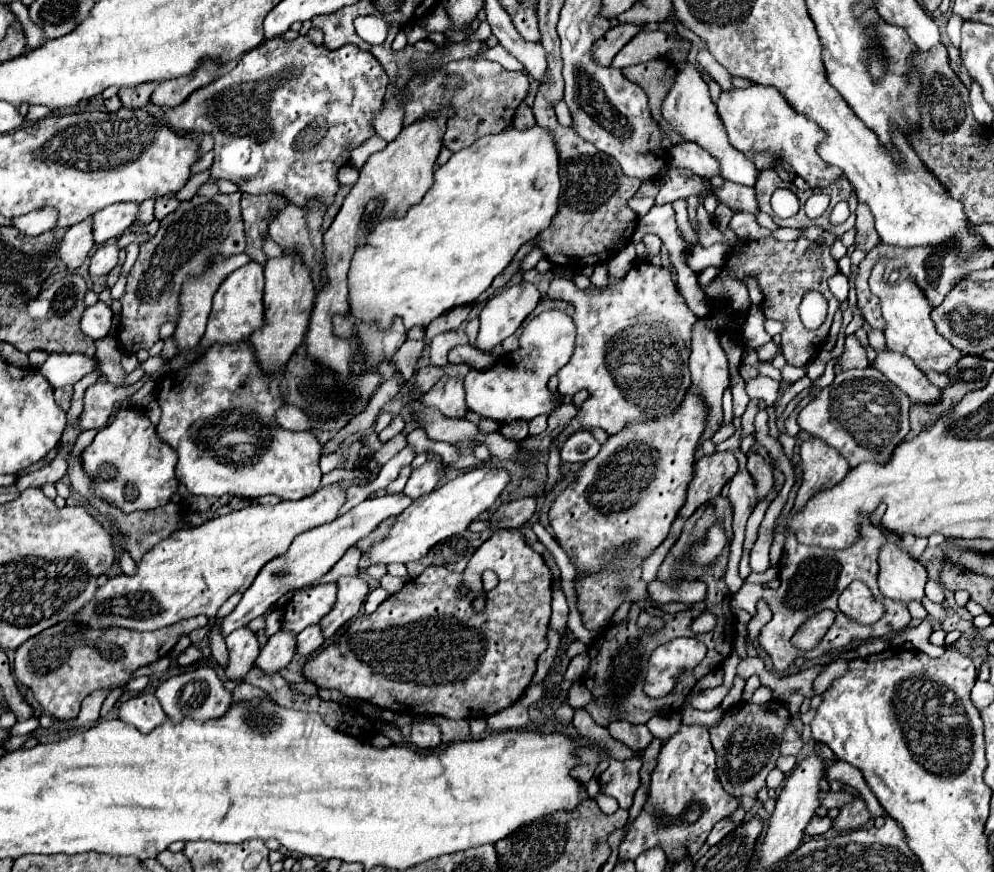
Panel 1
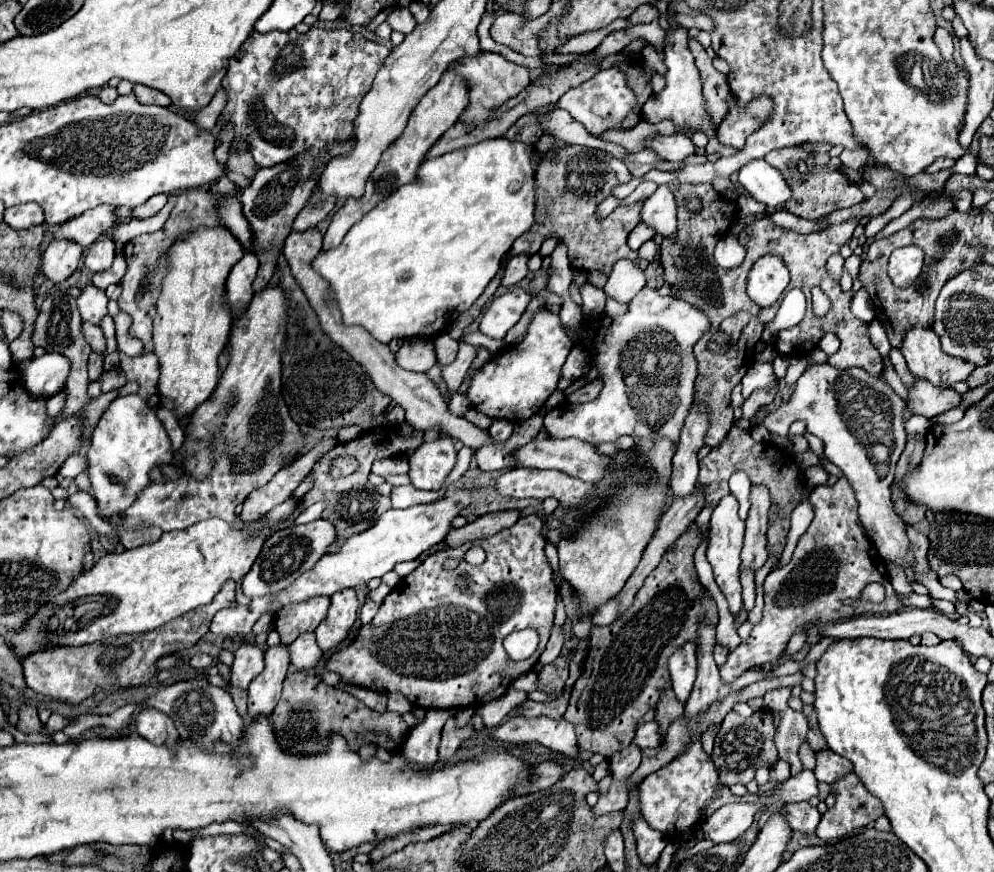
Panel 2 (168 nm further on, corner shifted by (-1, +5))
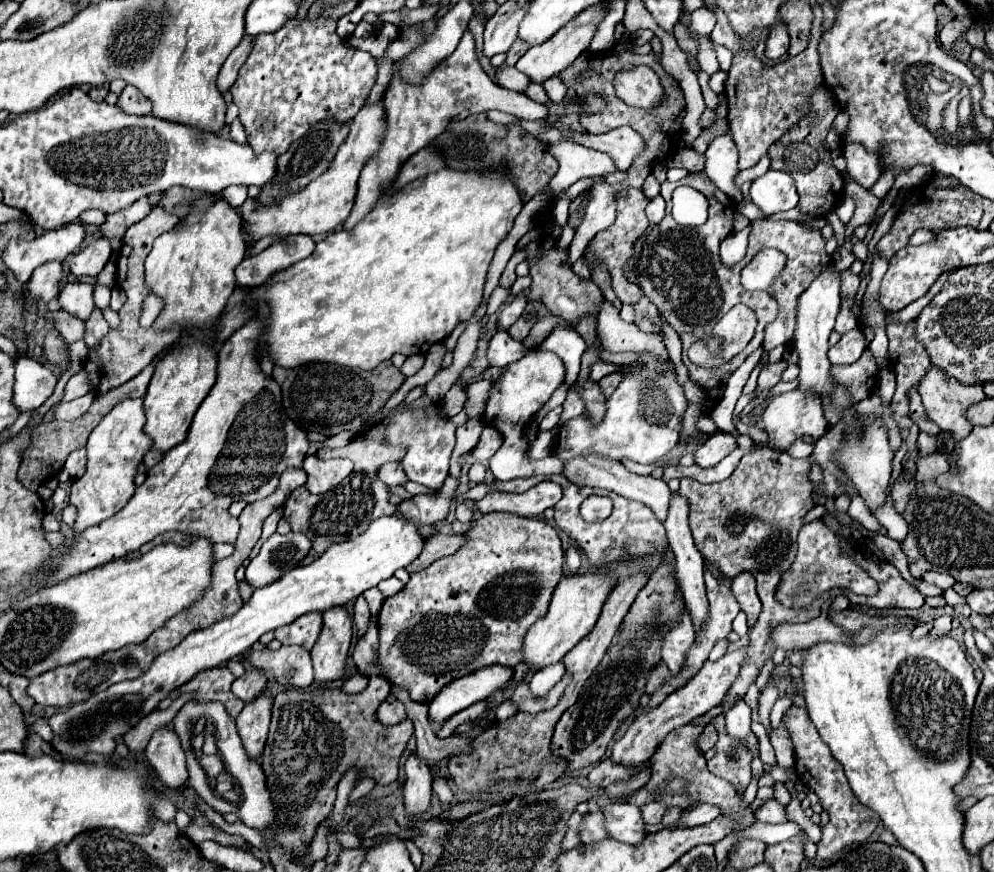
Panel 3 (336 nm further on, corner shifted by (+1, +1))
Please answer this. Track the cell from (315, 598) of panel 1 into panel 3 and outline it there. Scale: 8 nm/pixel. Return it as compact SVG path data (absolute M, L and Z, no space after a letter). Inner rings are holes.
M310 612L294 620L292 624L278 628L274 634L276 640L280 640L282 644L298 644L306 650L312 650L312 646L320 636L320 630L322 630L322 616L318 612Z

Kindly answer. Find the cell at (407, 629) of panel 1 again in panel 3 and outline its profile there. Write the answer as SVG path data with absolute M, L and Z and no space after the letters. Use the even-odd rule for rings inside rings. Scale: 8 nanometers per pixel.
M490 512L482 518L476 518L472 522L472 526L466 530L466 542L454 554L444 556L442 560L436 560L432 566L428 566L422 572L410 574L410 582L402 588L402 592L384 600L382 610L380 610L380 658L378 658L378 664L386 670L386 674L384 674L386 680L394 686L406 688L416 702L428 704L438 694L438 690L442 690L448 682L452 682L464 674L492 666L492 662L518 662L520 664L522 662L522 638L524 638L526 630L548 612L552 592L558 586L560 576L564 574L562 566L564 566L564 550L560 550L560 538L548 522L536 520L536 518L524 518L524 516L516 516L516 514L506 514L506 512Z

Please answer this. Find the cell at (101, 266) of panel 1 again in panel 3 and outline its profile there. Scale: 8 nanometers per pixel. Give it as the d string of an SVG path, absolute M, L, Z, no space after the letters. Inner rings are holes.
M106 238L92 240L86 248L76 252L70 260L70 272L76 276L98 276L112 254L110 242Z

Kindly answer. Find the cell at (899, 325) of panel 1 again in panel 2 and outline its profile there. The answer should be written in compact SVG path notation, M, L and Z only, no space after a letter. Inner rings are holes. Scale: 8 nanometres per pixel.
M910 326L904 334L900 352L914 376L926 378L940 388L950 388L954 382L966 380L974 370L970 362L946 354L930 326Z

